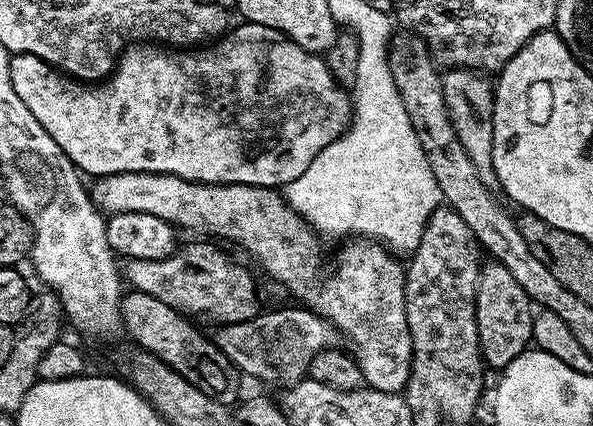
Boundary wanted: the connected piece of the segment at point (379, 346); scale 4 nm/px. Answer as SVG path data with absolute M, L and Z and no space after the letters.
M118 173L117 175L102 175L95 180L96 183L91 184L90 196L93 203L100 208L104 213L126 213L127 211L133 211L134 213L154 213L154 217L162 217L166 222L171 223L173 227L177 229L183 229L183 227L189 227L192 231L209 231L212 235L221 235L224 239L233 239L236 243L241 243L258 262L264 266L266 274L272 278L277 279L284 287L289 287L294 294L297 295L297 300L303 301L311 310L315 311L317 315L322 319L327 319L337 332L345 340L348 339L352 343L356 343L356 351L354 350L354 358L357 365L362 369L364 374L365 384L371 390L385 391L386 393L400 393L408 386L408 378L412 373L412 342L410 341L410 333L408 332L408 326L406 325L406 309L404 308L404 277L406 274L406 267L403 262L399 263L397 256L390 253L389 248L380 241L369 241L367 238L360 237L355 241L348 241L344 248L340 251L340 260L336 263L336 268L332 271L332 276L325 281L320 276L320 270L324 267L324 259L320 256L320 243L317 232L313 231L312 225L308 223L303 217L299 215L294 208L288 204L287 198L279 190L271 187L255 187L254 185L246 185L245 183L192 183L188 179L183 179L177 175L155 175L154 173Z

